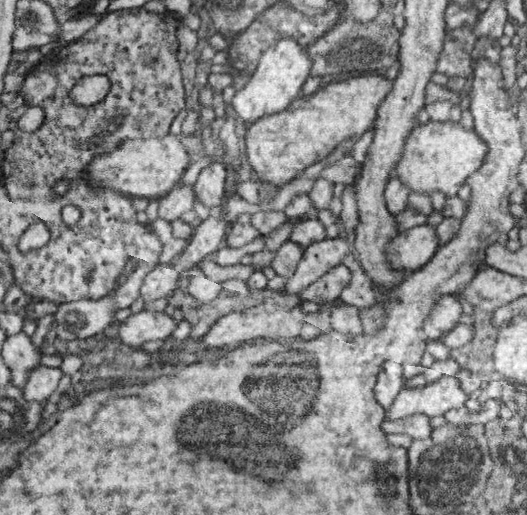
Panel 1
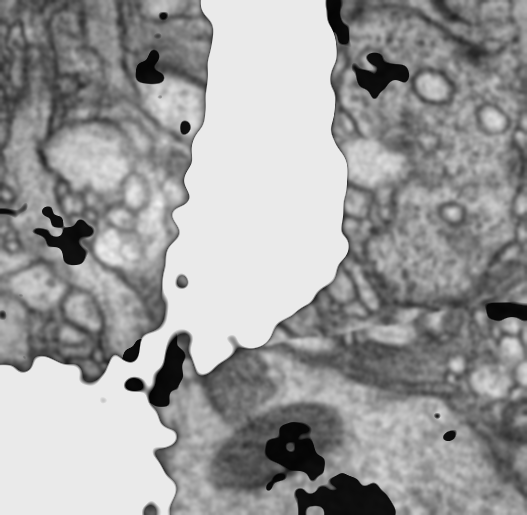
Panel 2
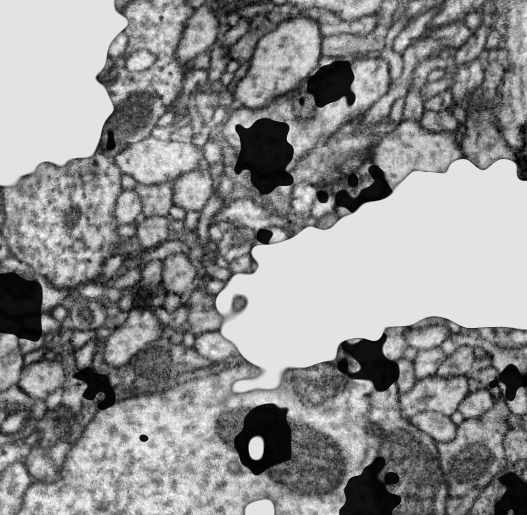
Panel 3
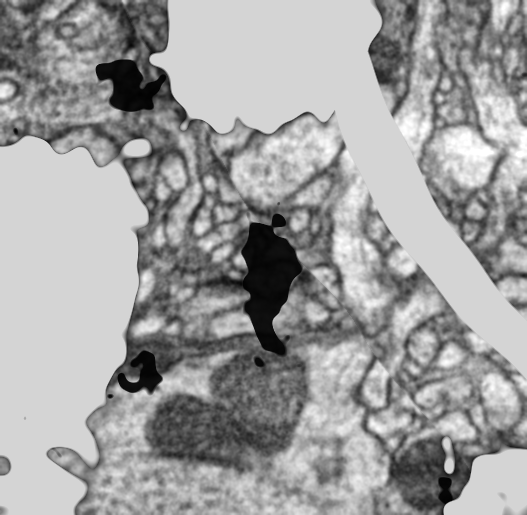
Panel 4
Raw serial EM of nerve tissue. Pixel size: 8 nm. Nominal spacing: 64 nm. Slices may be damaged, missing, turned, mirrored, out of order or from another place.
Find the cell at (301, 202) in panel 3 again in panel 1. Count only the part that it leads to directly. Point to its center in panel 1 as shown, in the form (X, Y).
(302, 205)

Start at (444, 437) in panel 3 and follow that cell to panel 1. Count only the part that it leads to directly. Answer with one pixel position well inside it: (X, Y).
(416, 427)

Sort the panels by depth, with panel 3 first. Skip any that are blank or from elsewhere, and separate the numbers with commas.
3, 2, 1, 4

